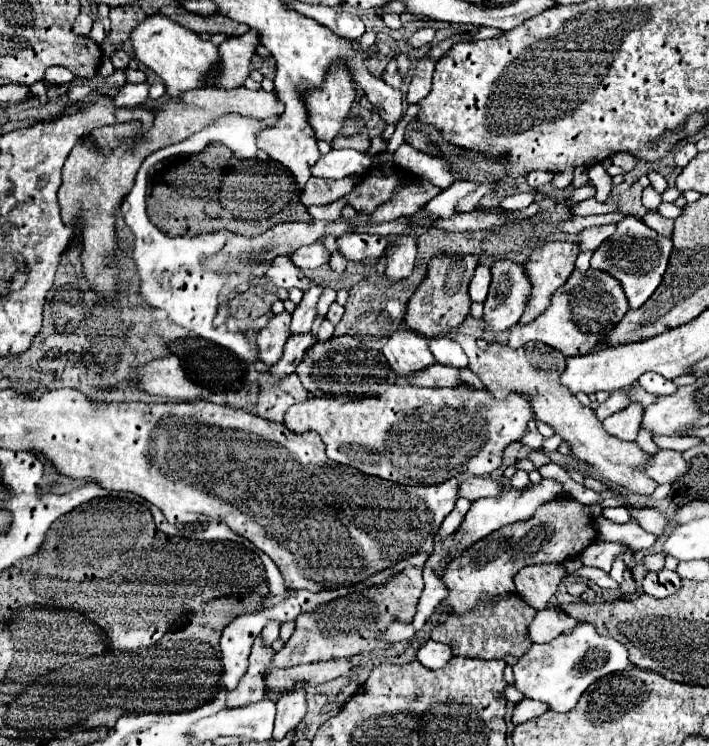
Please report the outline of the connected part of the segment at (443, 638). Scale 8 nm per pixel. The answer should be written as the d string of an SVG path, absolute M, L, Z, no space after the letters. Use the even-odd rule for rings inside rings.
M517 594L497 600L491 606L479 604L473 612L467 612L463 616L447 616L445 622L437 624L431 632L431 638L435 642L443 642L451 646L455 656L467 656L467 658L483 658L483 660L505 660L509 666L513 666L525 650L533 644L527 634L527 626L537 614L535 608L529 608Z

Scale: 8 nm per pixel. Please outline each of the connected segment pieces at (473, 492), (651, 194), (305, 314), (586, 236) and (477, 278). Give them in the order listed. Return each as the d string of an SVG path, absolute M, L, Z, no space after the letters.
M469 476L459 486L459 496L467 498L469 502L477 498L491 498L503 490L503 484L491 476Z
M649 186L649 188L643 190L643 206L645 206L647 210L653 210L653 212L655 212L661 202L663 202L663 200L661 200L661 196L655 192L653 186Z
M315 284L305 292L301 304L293 312L293 318L291 318L291 324L289 324L289 334L311 332L311 324L315 320L315 310L317 310L317 300L319 300L323 288L325 288L323 284Z
M615 224L601 226L601 228L587 228L585 232L581 232L581 234L579 234L579 240L577 240L579 252L597 250L597 248L599 248L599 244L601 244L603 240L607 240L613 232L615 232Z
M477 266L471 284L469 284L469 296L473 302L485 302L487 290L491 284L491 270L487 266Z

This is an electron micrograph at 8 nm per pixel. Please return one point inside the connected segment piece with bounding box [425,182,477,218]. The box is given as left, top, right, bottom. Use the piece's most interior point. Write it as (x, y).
(442, 206)

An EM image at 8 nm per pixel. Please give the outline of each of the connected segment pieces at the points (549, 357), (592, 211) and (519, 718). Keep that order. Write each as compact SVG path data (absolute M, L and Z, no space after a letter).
M457 330L449 332L447 336L457 344L461 344L461 348L469 358L469 370L473 370L481 378L481 382L495 398L505 398L511 392L527 396L535 418L549 424L555 430L555 434L559 434L571 446L571 454L591 464L605 480L611 480L627 488L631 494L647 494L647 496L659 486L645 472L641 472L641 466L651 458L651 455L643 452L637 442L623 442L617 440L615 436L609 436L603 430L597 416L593 416L593 410L581 406L579 400L559 382L559 376L567 366L565 356L561 356L561 352L541 342L527 344L519 350L497 342L491 342L485 348L481 348L475 338L459 334Z
M594 197L588 198L584 201L578 203L572 212L577 216L589 216L589 215L599 215L612 213L617 210L618 205L616 203L599 203Z
M521 700L515 710L513 710L513 716L511 716L511 722L517 726L517 724L523 724L527 720L533 720L537 716L541 716L545 712L545 704L541 702L535 702L535 700Z

